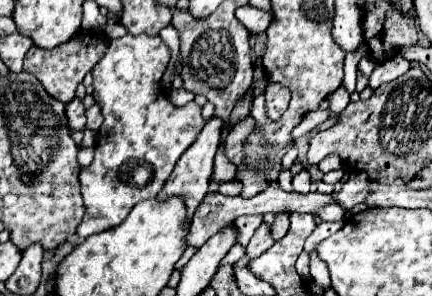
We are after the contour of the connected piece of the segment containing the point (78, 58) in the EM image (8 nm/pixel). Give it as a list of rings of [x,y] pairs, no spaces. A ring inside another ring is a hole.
[[[71,38],[67,44],[61,44],[53,50],[45,50],[45,48],[37,48],[37,46],[31,46],[29,52],[25,54],[25,64],[23,64],[23,70],[37,76],[41,80],[41,84],[45,86],[45,90],[61,100],[61,102],[69,102],[75,98],[75,88],[77,84],[83,80],[83,76],[95,66],[95,52],[91,48],[91,44],[87,44],[85,40],[81,38]]]

